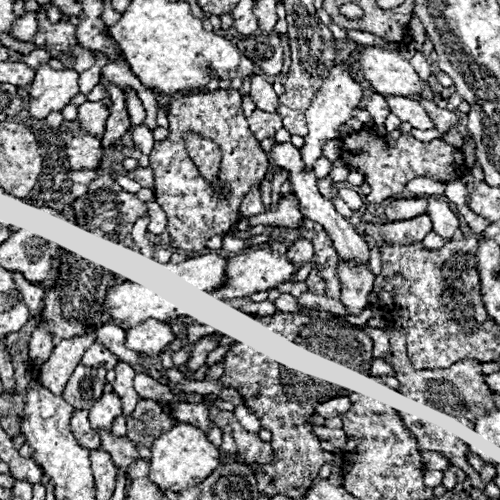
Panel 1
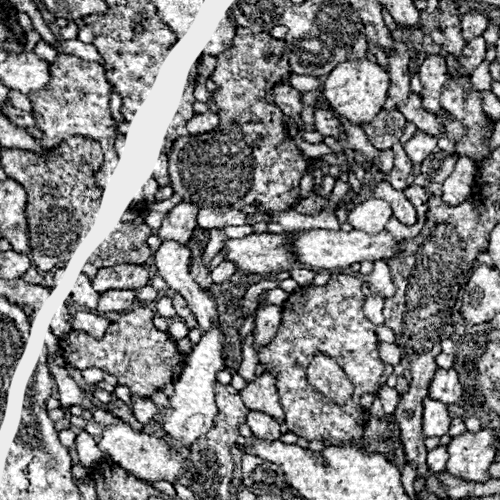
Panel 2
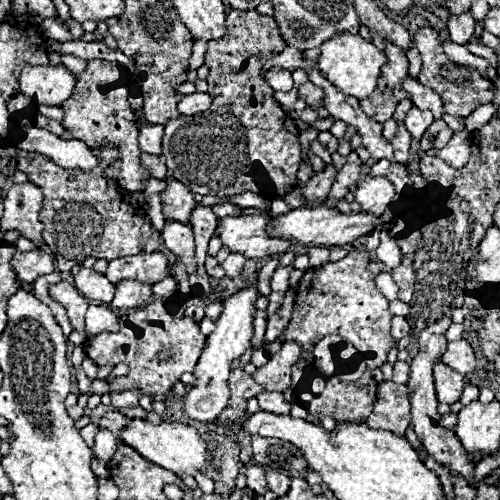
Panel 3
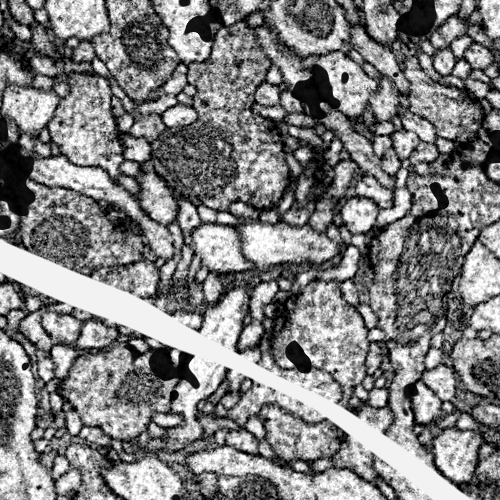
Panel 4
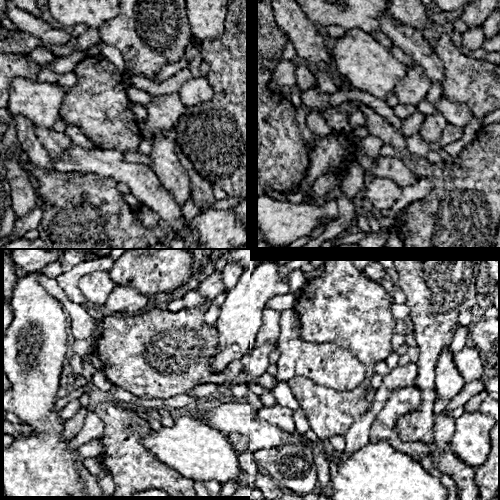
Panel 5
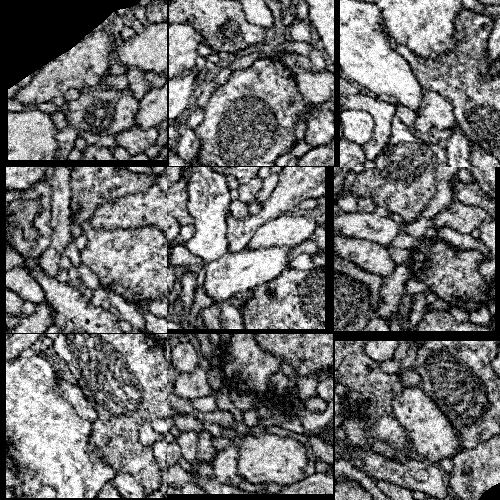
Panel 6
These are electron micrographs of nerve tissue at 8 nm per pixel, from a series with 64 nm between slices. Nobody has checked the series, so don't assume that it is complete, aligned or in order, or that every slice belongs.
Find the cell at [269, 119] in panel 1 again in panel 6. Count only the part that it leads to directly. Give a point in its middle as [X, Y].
[150, 207]

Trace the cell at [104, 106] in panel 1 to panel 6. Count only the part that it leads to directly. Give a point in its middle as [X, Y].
[27, 289]

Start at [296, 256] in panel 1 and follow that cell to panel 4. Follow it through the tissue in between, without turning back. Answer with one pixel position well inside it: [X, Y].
[213, 289]

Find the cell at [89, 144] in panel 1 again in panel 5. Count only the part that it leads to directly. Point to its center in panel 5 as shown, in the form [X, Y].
[470, 367]

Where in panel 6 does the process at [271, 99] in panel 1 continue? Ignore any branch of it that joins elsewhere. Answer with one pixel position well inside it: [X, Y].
[134, 140]

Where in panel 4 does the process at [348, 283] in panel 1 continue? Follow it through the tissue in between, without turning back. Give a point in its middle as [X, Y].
[156, 196]

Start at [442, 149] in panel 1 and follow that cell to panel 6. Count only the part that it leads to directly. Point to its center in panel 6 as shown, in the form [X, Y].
[248, 123]

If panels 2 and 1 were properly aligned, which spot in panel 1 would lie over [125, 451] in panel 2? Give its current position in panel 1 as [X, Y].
[386, 65]

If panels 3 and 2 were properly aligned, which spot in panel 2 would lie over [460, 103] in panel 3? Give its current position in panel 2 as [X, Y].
[464, 134]

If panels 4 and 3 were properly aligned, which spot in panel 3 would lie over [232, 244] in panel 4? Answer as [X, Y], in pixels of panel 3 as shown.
[248, 231]

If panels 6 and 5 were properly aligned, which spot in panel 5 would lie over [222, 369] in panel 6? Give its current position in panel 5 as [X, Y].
[355, 164]

